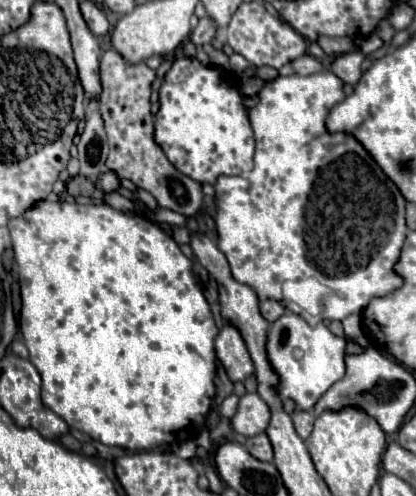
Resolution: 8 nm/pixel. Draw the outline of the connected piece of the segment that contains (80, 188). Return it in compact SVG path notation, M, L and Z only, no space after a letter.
M74 176L74 178L70 178L68 182L66 182L66 190L68 190L68 194L70 196L92 196L92 192L94 192L94 184L88 180L88 178L84 178L84 176Z

